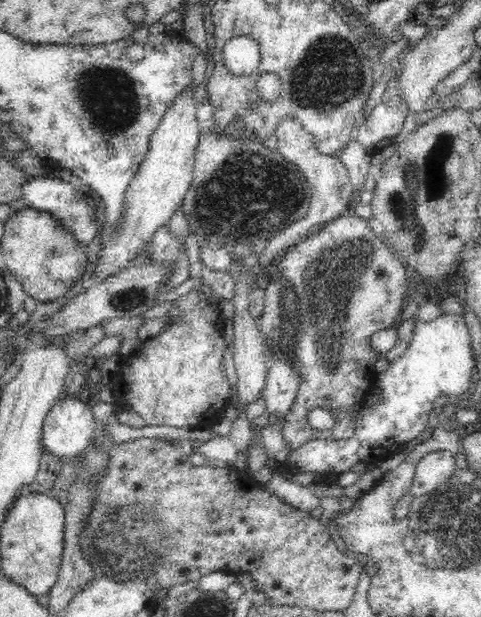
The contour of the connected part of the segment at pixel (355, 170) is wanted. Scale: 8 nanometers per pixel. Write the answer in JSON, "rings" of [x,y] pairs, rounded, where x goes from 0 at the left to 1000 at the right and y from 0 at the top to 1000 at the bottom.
{"rings":[[[734,224],[715,237],[705,254],[723,272],[738,313],[755,311],[763,280],[773,276],[771,250],[746,229]]]}

